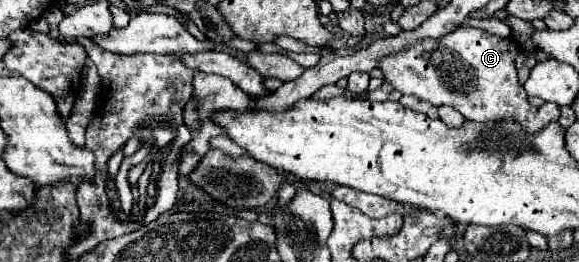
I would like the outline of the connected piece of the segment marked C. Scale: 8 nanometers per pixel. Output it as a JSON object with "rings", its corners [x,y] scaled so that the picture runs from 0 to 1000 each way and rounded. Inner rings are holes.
{"rings":[[[805,103],[760,149],[732,149],[691,202],[667,210],[649,256],[663,279],[663,309],[698,363],[715,363],[753,408],[781,401],[815,462],[891,454],[908,500],[926,508],[943,469],[964,462],[967,408],[960,408],[960,393],[940,393],[936,408],[919,408],[912,393],[912,363],[891,286],[888,218],[895,202],[898,179],[881,141],[857,141]]]}

